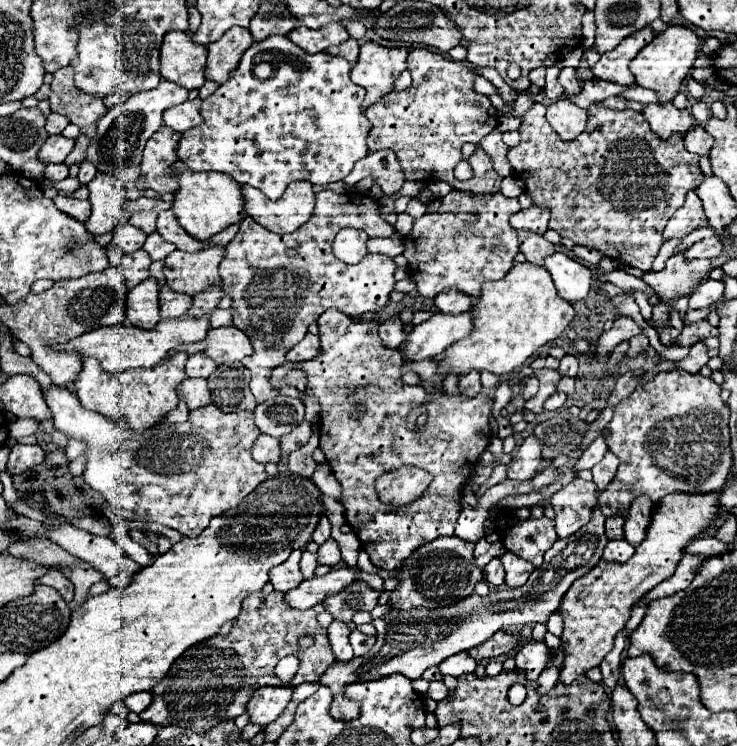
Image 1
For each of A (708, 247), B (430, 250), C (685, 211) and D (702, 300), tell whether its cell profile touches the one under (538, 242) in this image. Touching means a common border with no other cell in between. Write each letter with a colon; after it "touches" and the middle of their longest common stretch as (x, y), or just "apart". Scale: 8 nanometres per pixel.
A: apart
B: touches (517, 240)
C: apart
D: apart

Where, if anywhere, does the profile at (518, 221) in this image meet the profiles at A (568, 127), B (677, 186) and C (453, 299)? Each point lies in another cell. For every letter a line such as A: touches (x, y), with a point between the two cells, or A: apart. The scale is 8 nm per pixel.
A: apart
B: touches (550, 212)
C: apart

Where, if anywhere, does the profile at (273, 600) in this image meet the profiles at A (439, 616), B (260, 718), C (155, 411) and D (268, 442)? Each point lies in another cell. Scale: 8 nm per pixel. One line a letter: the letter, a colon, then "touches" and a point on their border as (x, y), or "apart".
A: touches (327, 667)
B: touches (260, 687)
C: apart
D: apart

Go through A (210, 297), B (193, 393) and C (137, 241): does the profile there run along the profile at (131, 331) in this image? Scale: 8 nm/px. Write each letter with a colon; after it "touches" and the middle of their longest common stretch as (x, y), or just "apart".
A: touches (198, 315)
B: apart
C: apart

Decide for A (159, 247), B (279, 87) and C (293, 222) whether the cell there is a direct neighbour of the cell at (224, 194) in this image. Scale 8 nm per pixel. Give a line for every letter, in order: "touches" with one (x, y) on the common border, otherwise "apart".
A: apart
B: touches (216, 171)
C: touches (242, 200)

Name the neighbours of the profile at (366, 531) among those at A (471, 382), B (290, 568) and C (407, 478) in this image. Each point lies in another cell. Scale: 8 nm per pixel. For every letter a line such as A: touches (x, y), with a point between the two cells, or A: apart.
A: touches (468, 395)
B: apart
C: touches (395, 470)

